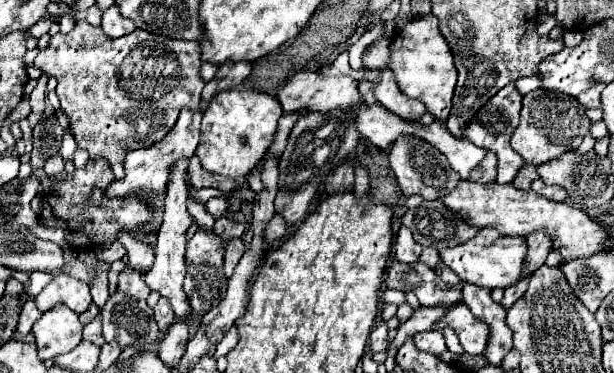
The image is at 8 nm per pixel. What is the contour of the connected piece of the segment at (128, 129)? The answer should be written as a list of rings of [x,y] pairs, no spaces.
[[[79,20],[69,34],[55,34],[49,48],[39,52],[33,64],[59,80],[55,92],[61,100],[61,110],[69,116],[69,130],[75,136],[77,146],[87,150],[91,158],[105,156],[115,178],[123,178],[123,162],[127,150],[145,148],[163,140],[165,134],[175,126],[183,108],[199,110],[201,90],[205,86],[199,74],[199,54],[199,42],[171,40],[145,30],[133,30],[123,38],[107,38],[101,28]]]

